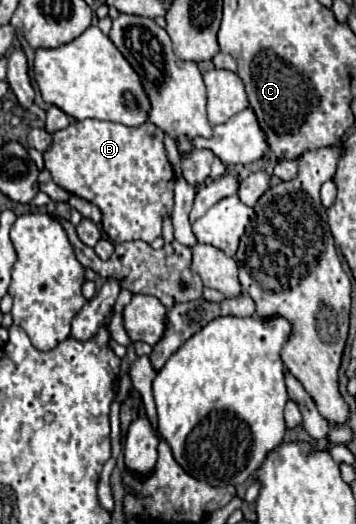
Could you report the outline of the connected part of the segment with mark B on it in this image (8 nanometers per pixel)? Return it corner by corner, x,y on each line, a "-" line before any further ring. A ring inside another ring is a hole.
98,119
74,121
66,129
54,133
54,147
44,153
44,163
52,173
52,179
62,189
100,207
104,215
102,229
112,243
124,243
132,239
152,243
162,235
162,221
170,217
174,209
174,171
166,157
164,133
150,121
142,123
142,127
126,127

